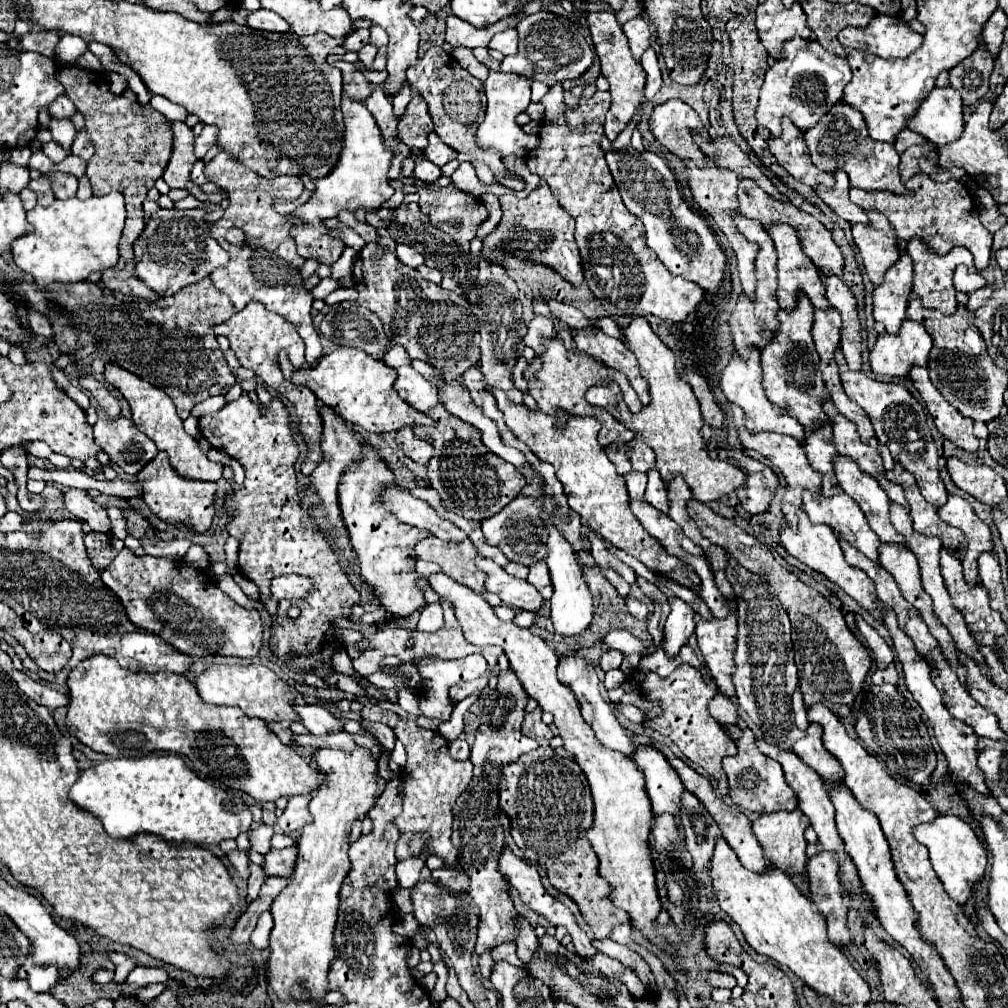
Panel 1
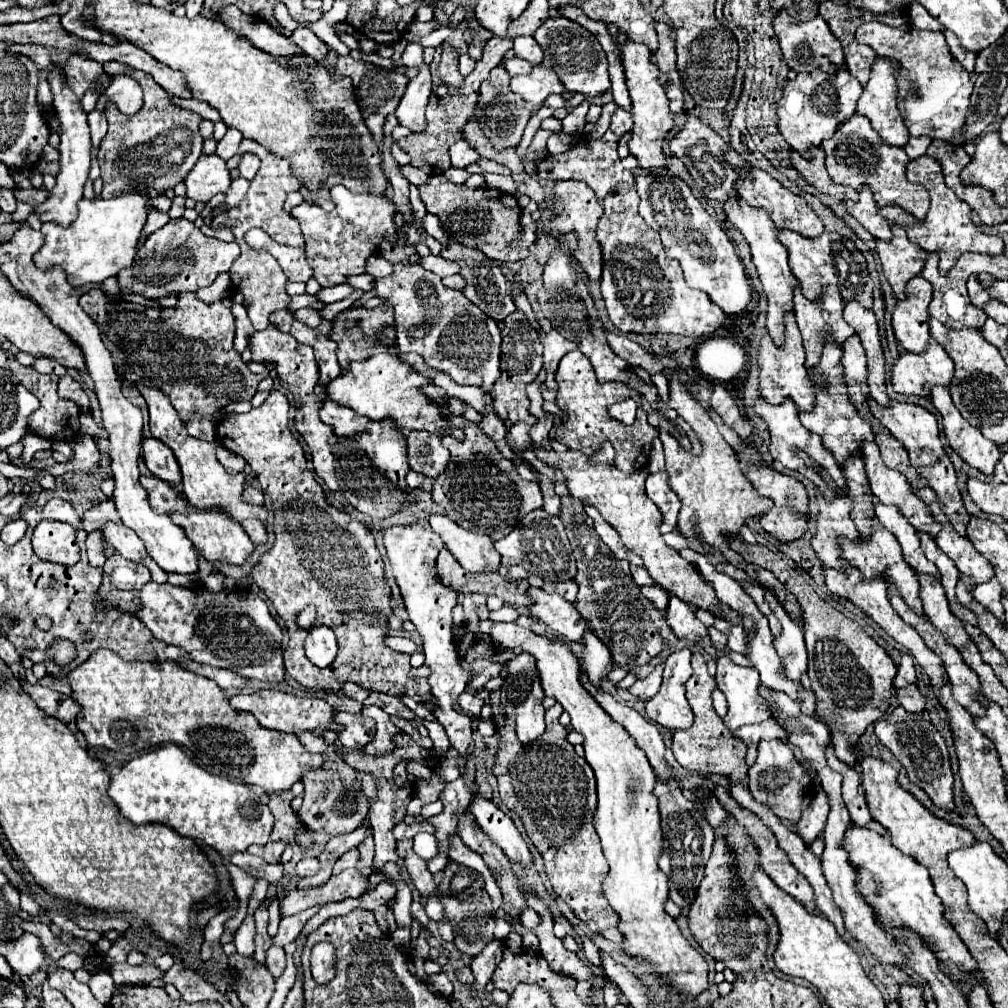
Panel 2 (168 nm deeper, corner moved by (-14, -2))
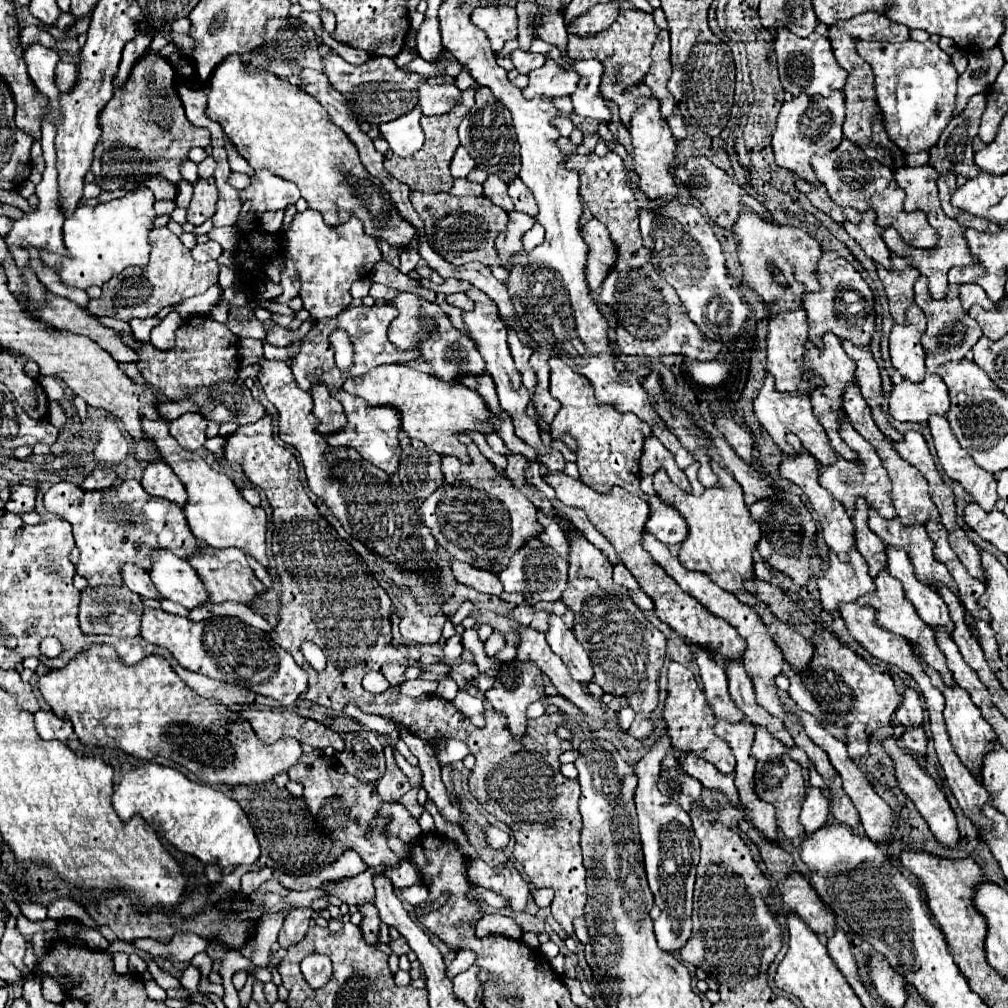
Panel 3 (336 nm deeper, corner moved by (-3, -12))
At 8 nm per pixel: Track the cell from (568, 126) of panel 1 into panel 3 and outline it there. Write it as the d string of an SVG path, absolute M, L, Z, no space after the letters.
M611 151L605 157L597 155L571 155L565 163L569 171L577 171L581 177L579 193L585 205L591 209L593 217L597 217L611 235L611 241L617 249L615 265L605 277L599 293L599 303L607 305L615 319L615 347L625 355L649 357L655 359L659 355L679 353L689 359L713 359L721 351L721 341L707 339L699 327L689 319L677 291L657 275L657 269L649 263L649 249L643 249L639 235L637 211L639 205L633 197L633 189L629 185L629 177L625 165L619 155Z

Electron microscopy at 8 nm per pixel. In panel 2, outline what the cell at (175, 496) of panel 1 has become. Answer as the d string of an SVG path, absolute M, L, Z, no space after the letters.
M194 507L188 509L188 513L172 513L170 519L184 529L186 537L192 541L192 545L202 553L202 557L210 563L228 563L228 565L244 565L246 559L254 551L254 543L246 535L240 523L234 523L234 519L226 517L226 513L212 509L212 511L198 511Z

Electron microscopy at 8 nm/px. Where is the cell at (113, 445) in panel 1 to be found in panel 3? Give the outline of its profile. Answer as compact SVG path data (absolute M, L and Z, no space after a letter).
M165 461L147 463L141 485L147 493L151 493L155 497L165 497L165 499L177 503L179 507L183 507L183 503L185 503L187 495L183 491L183 485Z

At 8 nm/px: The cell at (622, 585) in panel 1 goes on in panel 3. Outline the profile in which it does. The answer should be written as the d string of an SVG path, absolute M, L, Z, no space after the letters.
M617 563L617 565L615 565L615 569L613 569L613 579L615 579L615 583L617 583L617 585L627 587L629 591L639 589L639 585L637 585L635 577L629 573L629 569L627 569L623 563Z

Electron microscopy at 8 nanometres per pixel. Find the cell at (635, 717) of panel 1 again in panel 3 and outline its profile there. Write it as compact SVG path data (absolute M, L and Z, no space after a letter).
M631 707L622 708L619 712L619 721L618 721L618 727L621 730L627 731L629 730L632 722L635 718L635 712Z

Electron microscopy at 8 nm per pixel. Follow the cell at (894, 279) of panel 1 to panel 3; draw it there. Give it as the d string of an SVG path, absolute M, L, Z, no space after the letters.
M913 303L907 311L905 325L893 325L889 335L889 353L893 367L911 381L923 381L925 375L925 351L921 335L925 331L923 311Z

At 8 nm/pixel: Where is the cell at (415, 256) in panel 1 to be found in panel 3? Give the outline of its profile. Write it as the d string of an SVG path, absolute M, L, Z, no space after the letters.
M419 279L419 283L425 289L437 291L437 293L457 293L457 291L465 291L467 287L471 287L469 281L459 281L459 279L445 279L443 283L433 283L429 279Z

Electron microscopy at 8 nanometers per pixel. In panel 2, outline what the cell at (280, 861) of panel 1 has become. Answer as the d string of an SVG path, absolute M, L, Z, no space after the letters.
M306 857L302 859L298 865L296 865L296 875L298 877L310 877L310 875L316 875L320 869L320 863L316 857Z

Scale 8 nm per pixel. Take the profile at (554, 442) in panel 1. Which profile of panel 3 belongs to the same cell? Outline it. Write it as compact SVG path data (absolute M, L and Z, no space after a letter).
M551 471L549 475L543 477L553 489L557 499L561 499L565 505L569 507L579 507L585 511L585 515L589 517L589 521L593 523L593 527L607 537L607 541L615 547L617 555L621 557L623 565L631 571L631 575L637 579L639 587L653 599L655 603L655 615L669 623L671 629L685 637L689 643L695 645L703 645L707 649L713 649L715 653L719 653L723 659L739 659L743 653L743 639L737 635L735 627L731 627L731 623L711 615L697 599L693 599L691 595L687 595L665 571L663 567L659 567L659 563L655 563L655 559L643 549L641 541L643 541L643 527L649 519L649 507L647 501L639 495L633 495L621 487L611 489L609 493L597 493L595 489L583 485L579 479L567 477L561 471Z

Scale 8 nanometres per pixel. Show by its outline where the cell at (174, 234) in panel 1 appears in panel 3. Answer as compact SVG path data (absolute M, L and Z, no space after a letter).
M167 227L153 229L149 233L149 243L153 247L151 247L151 257L149 257L147 269L131 267L131 271L123 271L117 277L109 279L103 285L103 295L99 299L89 301L89 305L87 305L87 309L93 315L119 317L123 321L129 321L131 317L139 317L139 319L155 317L163 307L175 305L193 295L201 295L211 285L217 283L217 275L219 275L217 261L197 263L191 257L191 251Z

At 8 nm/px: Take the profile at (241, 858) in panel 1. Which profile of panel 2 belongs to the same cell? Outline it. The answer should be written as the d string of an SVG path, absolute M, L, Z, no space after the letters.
M248 915L244 919L244 923L240 925L240 929L236 931L236 935L234 935L234 945L236 945L236 949L238 949L240 955L254 957L254 935L256 935L254 917Z

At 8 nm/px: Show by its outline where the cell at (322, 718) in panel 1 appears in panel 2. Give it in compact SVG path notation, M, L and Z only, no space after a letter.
M336 713L334 715L336 723L340 723L340 731L338 731L338 741L342 743L342 747L346 749L354 749L354 747L364 747L368 745L374 735L376 735L376 721L370 717L362 717L362 715L350 715L350 713Z

